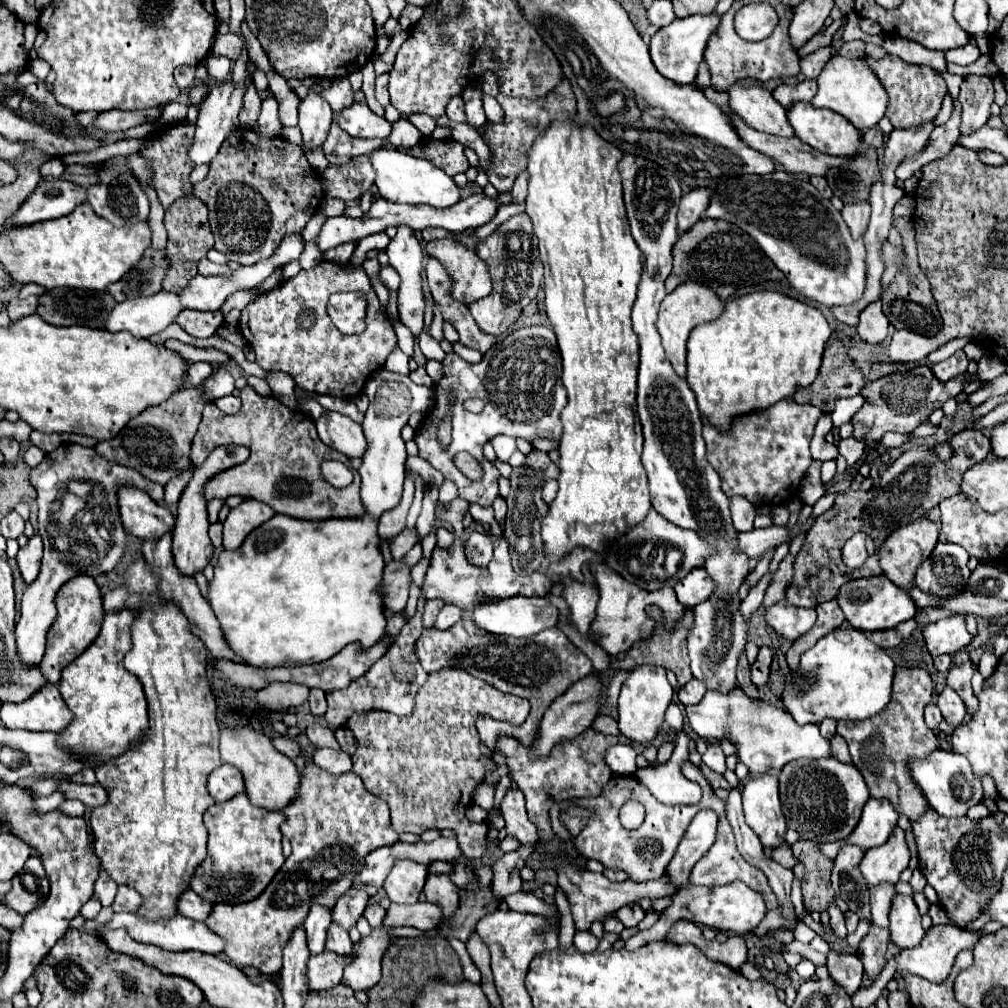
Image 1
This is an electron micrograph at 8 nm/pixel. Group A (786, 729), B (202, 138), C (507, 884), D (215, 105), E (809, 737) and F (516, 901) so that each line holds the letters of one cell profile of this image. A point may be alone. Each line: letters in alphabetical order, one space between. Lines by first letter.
A E
B D
C
F

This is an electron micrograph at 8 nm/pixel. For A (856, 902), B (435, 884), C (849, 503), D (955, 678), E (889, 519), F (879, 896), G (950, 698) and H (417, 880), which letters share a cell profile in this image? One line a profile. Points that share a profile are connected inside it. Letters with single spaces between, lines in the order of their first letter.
A
B
C E
D
F
G
H

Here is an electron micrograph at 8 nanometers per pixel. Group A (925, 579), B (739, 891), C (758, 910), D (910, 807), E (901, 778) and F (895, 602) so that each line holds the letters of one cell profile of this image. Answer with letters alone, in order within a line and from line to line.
A
B C
D E
F

